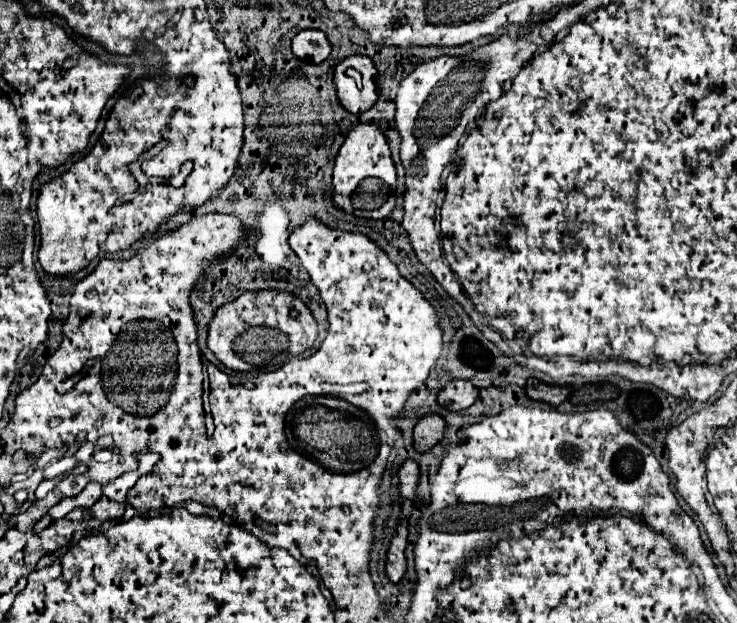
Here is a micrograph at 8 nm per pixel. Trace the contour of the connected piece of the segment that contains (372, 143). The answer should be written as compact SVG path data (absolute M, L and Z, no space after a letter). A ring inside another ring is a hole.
M358 124L356 128L352 128L348 132L348 136L346 136L342 148L339 149L336 160L334 160L332 184L334 184L334 190L332 190L334 208L338 208L346 214L356 214L356 218L366 218L366 220L382 220L392 212L392 208L396 204L396 200L392 196L397 184L396 168L394 168L391 150L388 148L388 140L376 124ZM364 178L380 178L382 182L386 182L390 188L390 198L378 210L370 210L370 212L368 210L356 210L354 212L354 208L350 206L350 196Z

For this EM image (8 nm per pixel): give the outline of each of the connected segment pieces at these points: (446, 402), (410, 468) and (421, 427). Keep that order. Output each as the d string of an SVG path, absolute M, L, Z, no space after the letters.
M450 380L438 394L438 404L450 412L462 412L474 404L478 388L470 380Z
M404 460L404 464L398 470L398 490L404 498L414 498L414 490L418 486L418 478L420 478L420 468L414 460Z
M438 414L422 416L414 426L414 448L418 452L428 452L434 444L440 442L444 426L446 422Z

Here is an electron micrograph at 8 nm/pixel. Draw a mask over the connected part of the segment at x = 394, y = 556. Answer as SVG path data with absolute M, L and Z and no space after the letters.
M392 536L390 540L390 548L386 552L386 576L396 584L404 572L406 572L406 556L404 556L404 548L406 548L406 538L408 536Z

